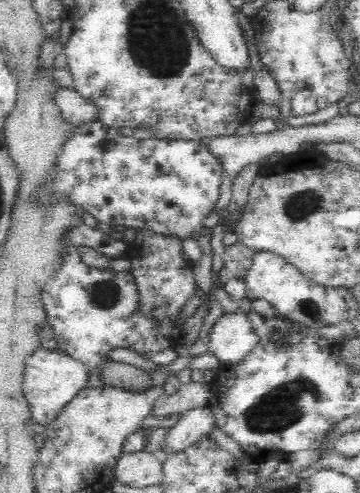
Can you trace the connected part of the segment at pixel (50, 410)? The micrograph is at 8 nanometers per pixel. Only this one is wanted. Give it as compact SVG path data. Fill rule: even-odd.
M37 348L25 357L22 374L22 395L29 405L31 418L40 425L47 425L57 418L59 410L69 404L75 395L87 386L85 365L66 354L63 350Z

